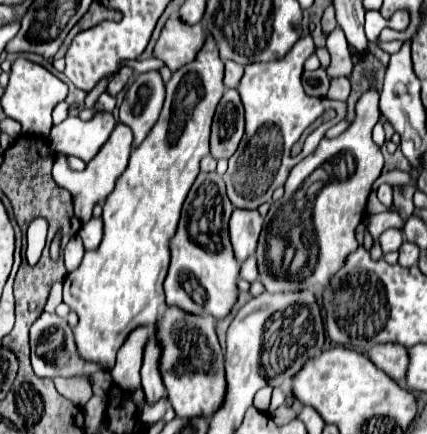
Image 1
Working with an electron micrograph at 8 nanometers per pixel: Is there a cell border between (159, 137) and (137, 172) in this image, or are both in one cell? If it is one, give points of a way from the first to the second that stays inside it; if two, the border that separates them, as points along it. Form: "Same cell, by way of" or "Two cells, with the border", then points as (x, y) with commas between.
Same cell, by way of (146, 150), (136, 167)

